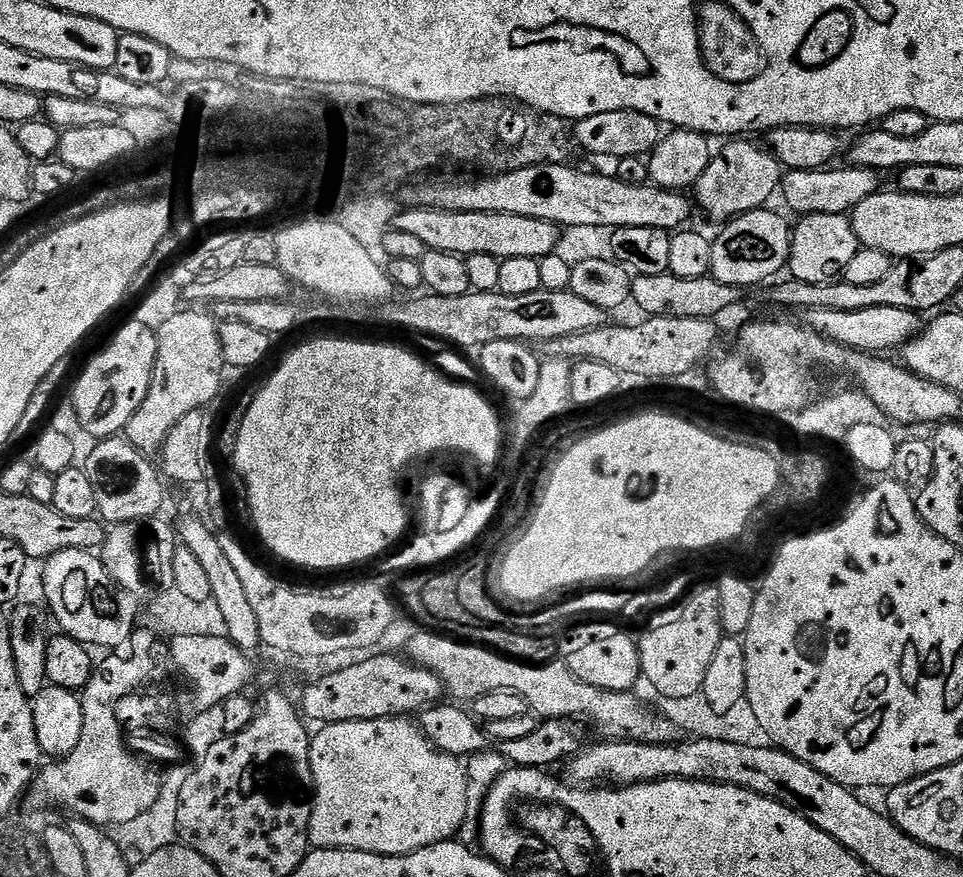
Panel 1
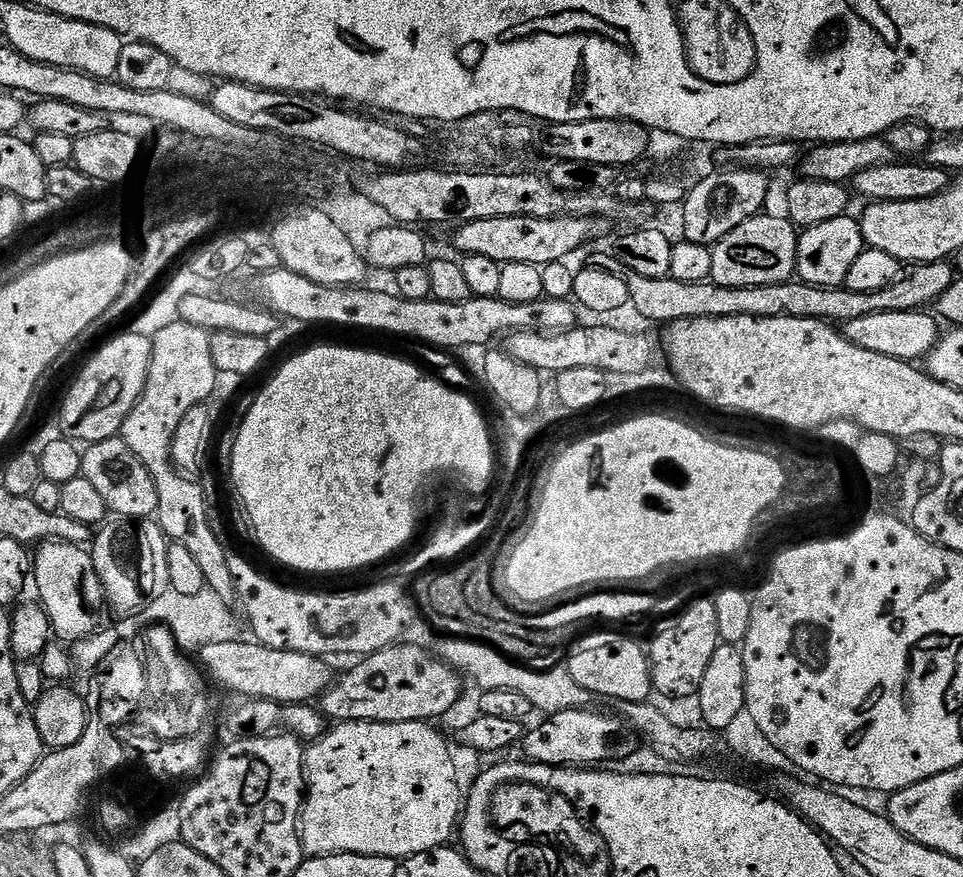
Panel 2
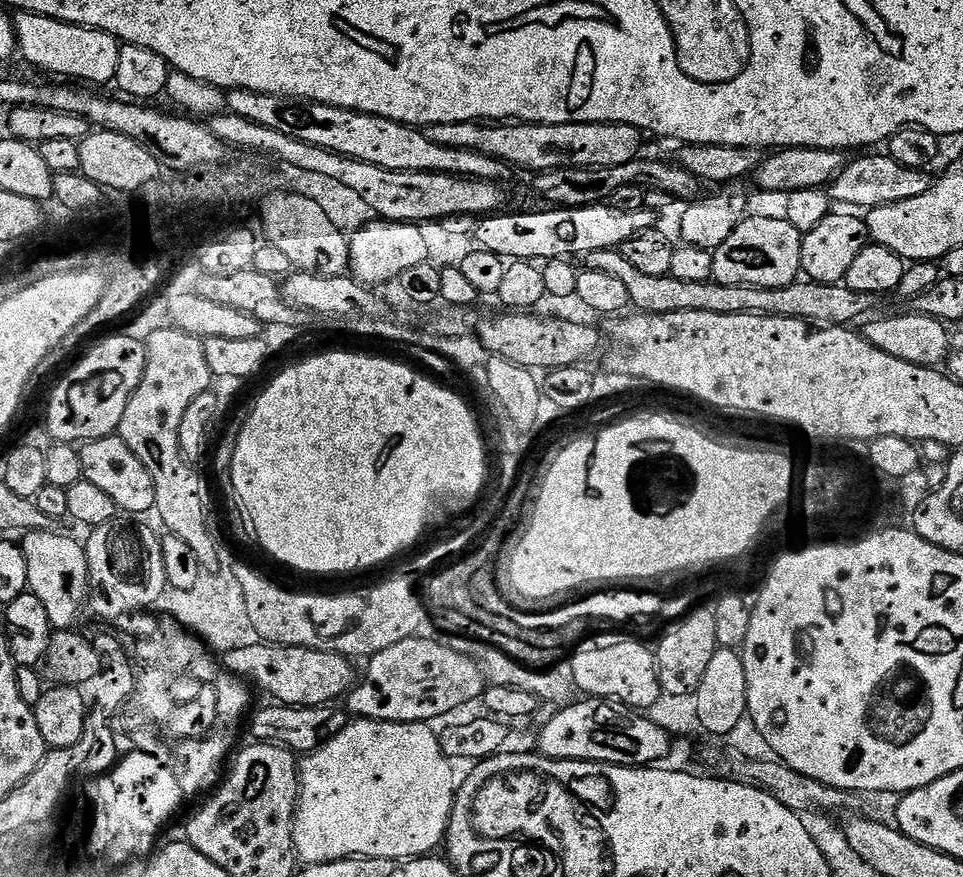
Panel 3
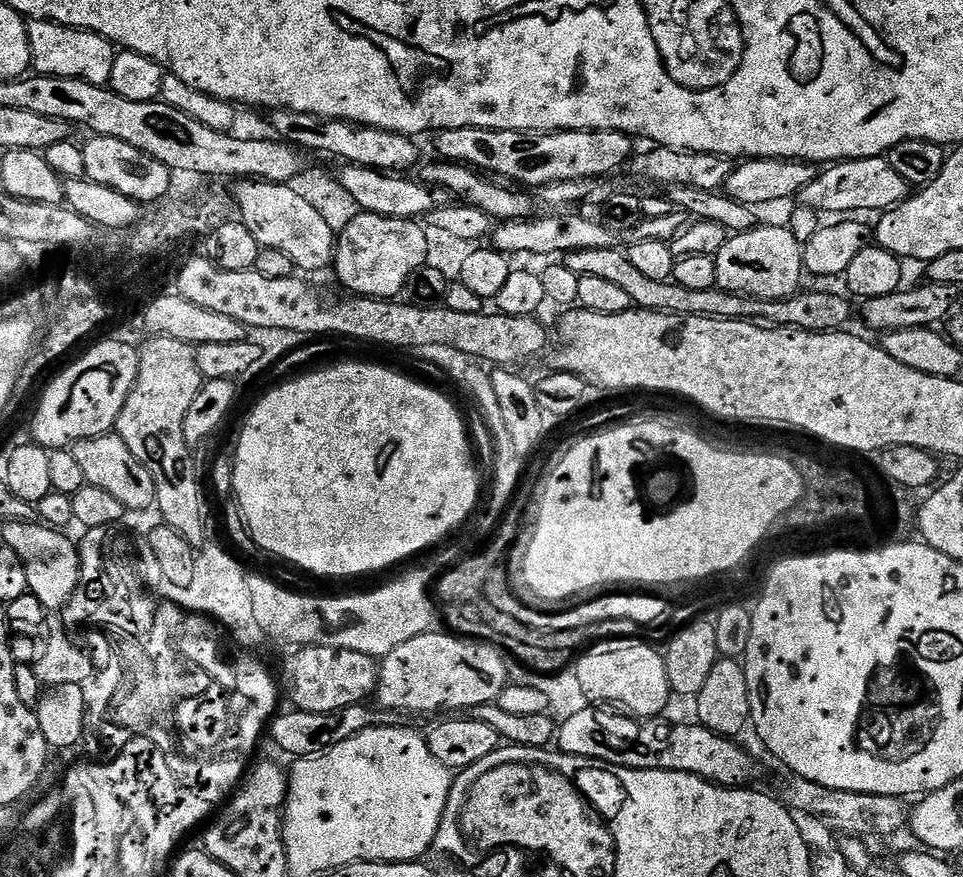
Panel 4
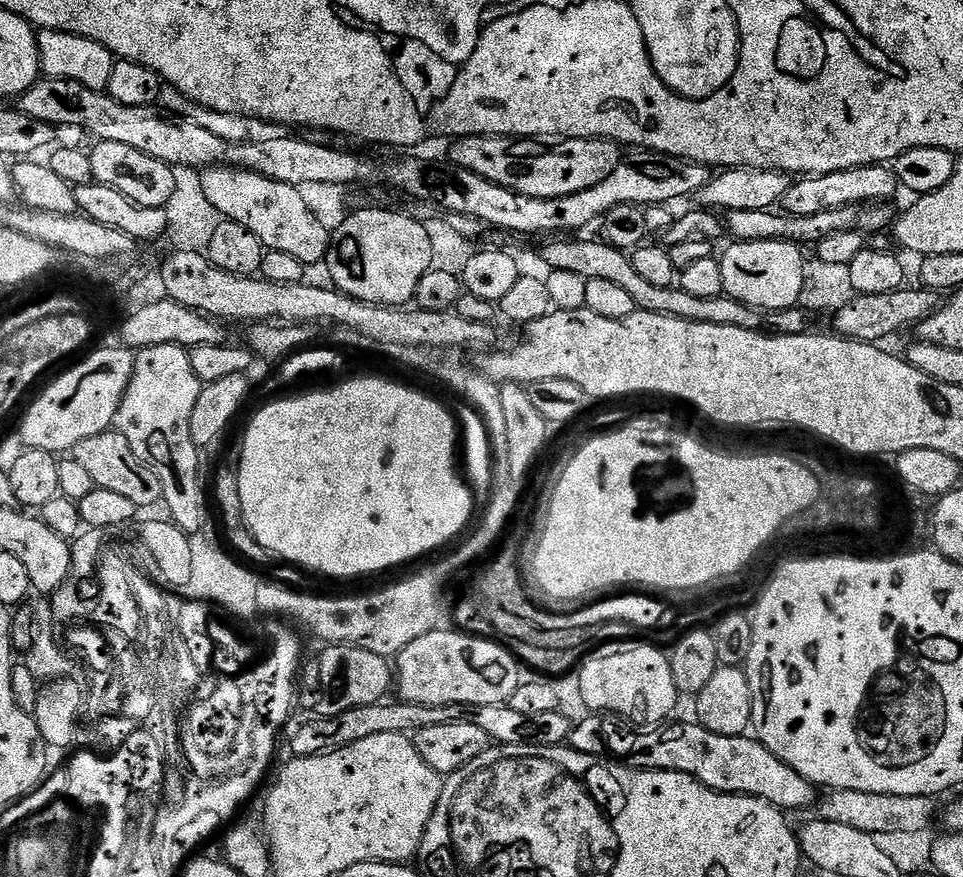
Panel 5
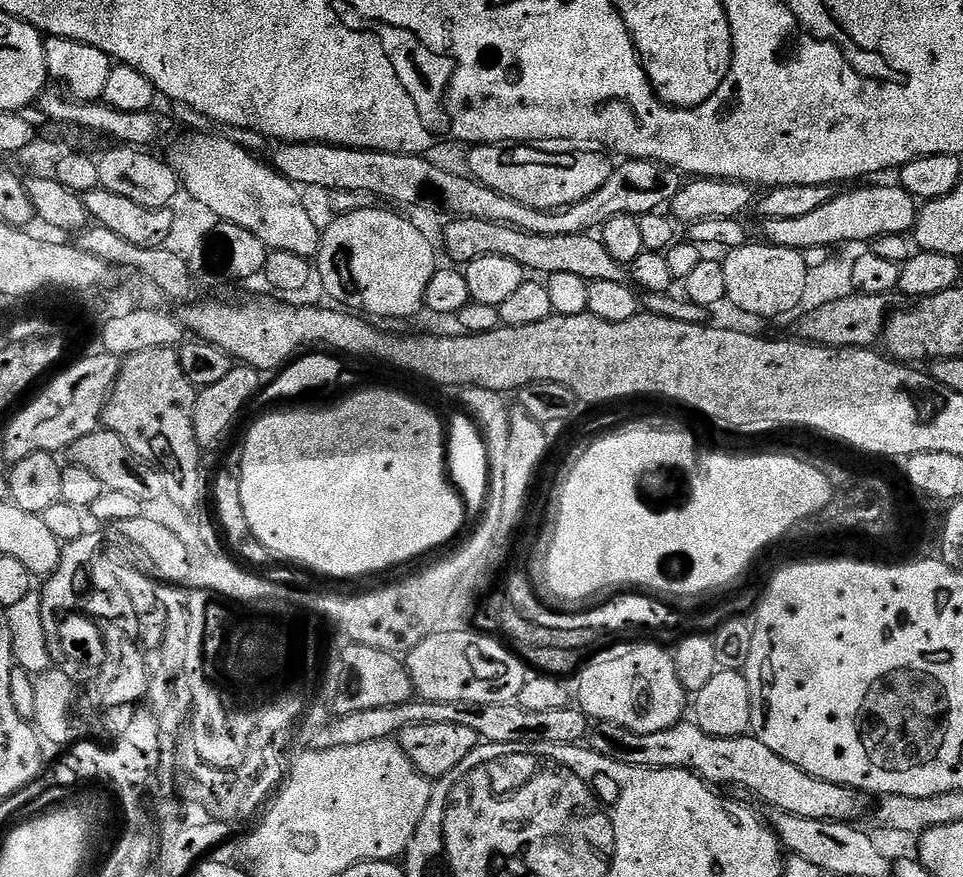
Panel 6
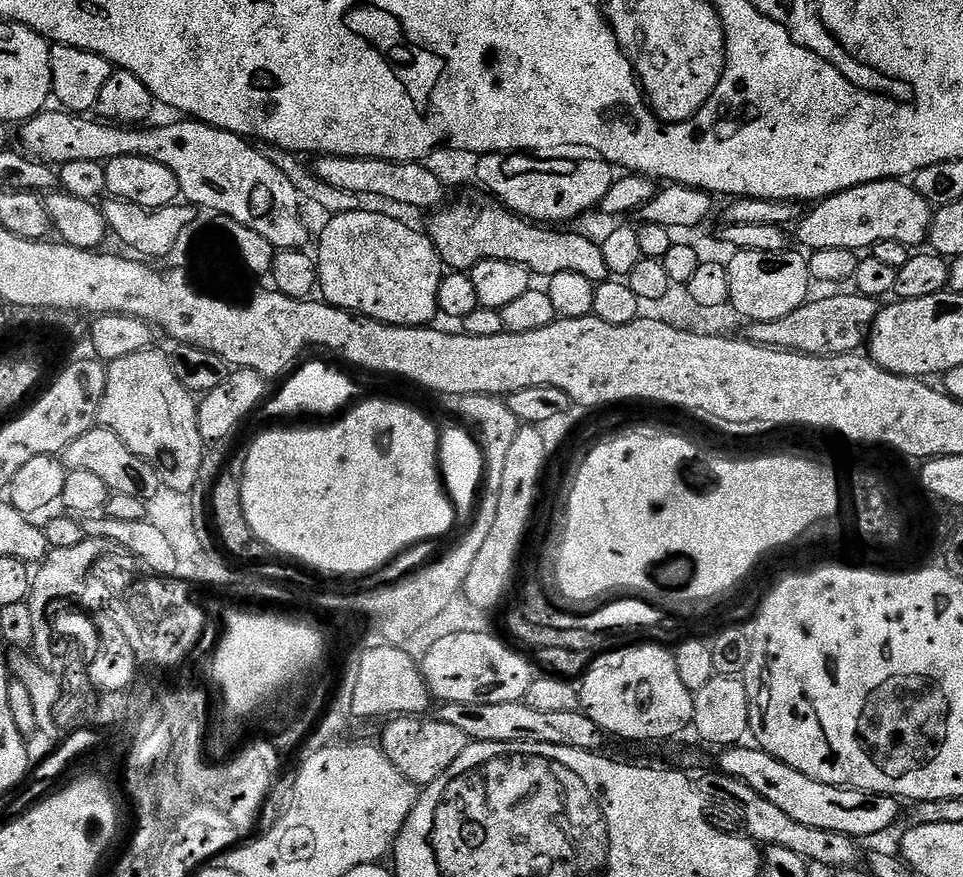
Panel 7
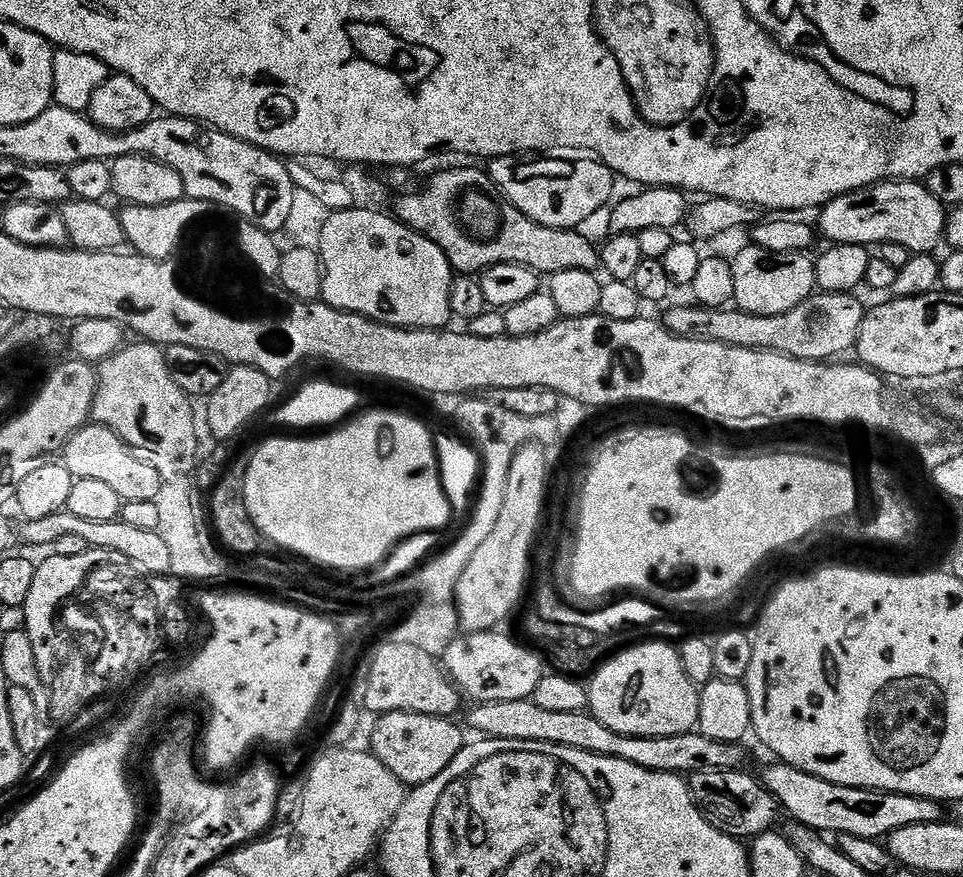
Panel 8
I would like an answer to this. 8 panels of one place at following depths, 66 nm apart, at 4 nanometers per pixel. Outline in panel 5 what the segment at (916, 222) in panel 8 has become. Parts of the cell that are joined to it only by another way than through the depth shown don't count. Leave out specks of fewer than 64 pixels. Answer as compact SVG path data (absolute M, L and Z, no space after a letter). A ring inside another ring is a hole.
M884 202L866 204L863 207L839 208L809 218L789 216L782 212L769 211L732 211L725 215L724 223L729 235L737 241L790 241L794 244L815 245L834 233L859 232L864 234L883 233L893 223L894 212ZM888 224L888 227L886 227Z

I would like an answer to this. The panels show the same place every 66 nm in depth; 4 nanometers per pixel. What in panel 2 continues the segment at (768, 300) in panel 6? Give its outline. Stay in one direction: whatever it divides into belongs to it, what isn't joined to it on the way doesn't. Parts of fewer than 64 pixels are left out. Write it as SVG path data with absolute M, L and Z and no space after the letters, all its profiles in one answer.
M768 215L751 216L712 248L711 283L723 288L766 288L793 279L797 271L798 228L783 215Z

